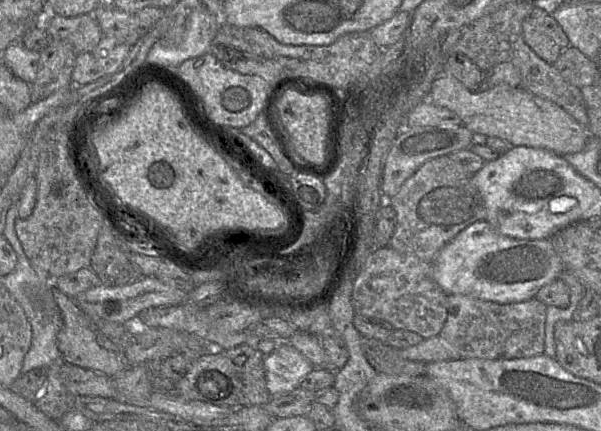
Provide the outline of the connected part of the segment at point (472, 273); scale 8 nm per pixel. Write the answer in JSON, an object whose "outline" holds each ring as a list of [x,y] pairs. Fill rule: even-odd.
{"outline":[[[487,220],[477,221],[459,232],[433,259],[432,276],[448,295],[462,294],[498,304],[519,303],[535,297],[544,285],[560,278],[563,273],[561,258],[551,238],[515,239],[501,234]]]}

